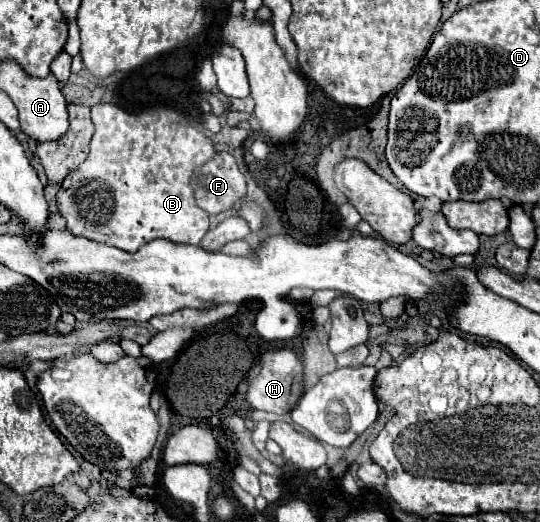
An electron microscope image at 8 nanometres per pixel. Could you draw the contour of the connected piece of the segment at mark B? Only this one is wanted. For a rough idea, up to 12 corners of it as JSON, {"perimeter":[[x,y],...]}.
{"perimeter":[[168,106],[92,108],[64,178],[74,236],[198,244],[212,140]]}

